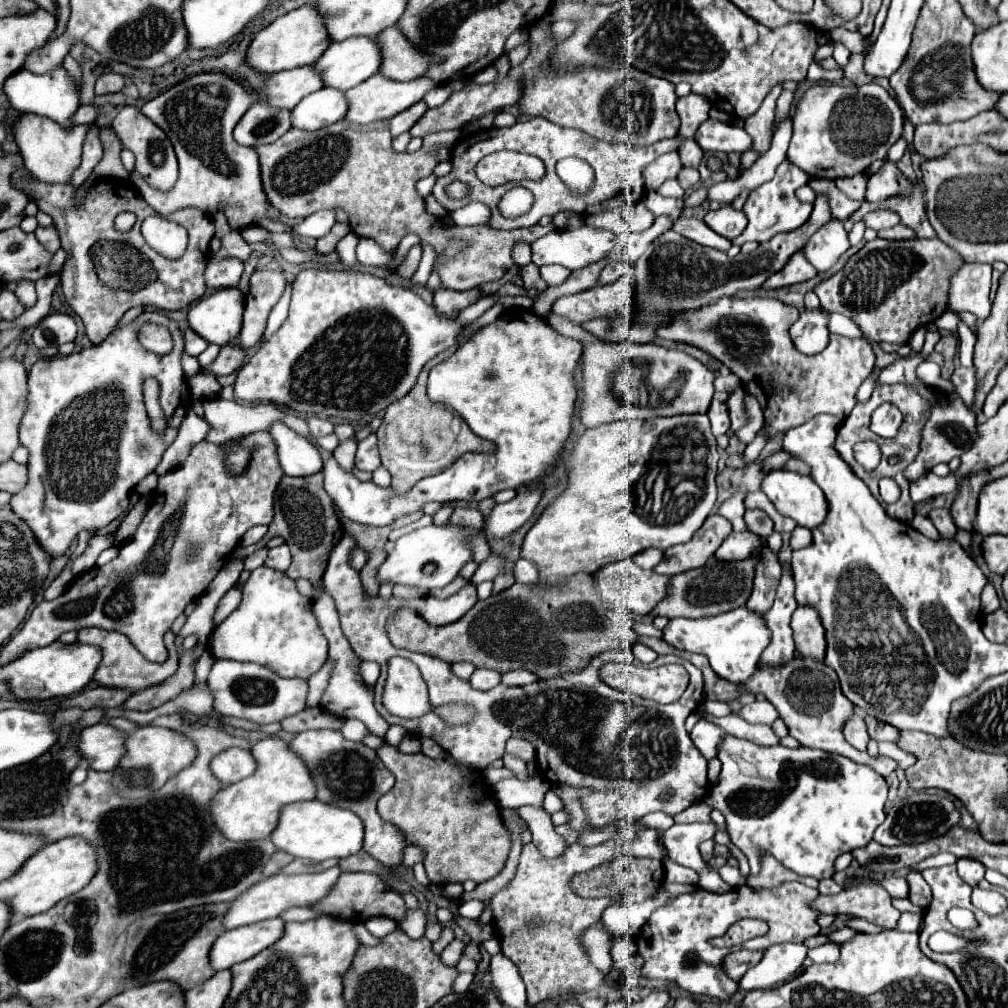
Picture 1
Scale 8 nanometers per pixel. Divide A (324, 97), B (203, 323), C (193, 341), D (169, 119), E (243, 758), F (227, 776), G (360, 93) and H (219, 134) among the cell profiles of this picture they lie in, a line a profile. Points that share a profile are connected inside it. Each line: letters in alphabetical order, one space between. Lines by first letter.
A
B
C
D H
E F
G

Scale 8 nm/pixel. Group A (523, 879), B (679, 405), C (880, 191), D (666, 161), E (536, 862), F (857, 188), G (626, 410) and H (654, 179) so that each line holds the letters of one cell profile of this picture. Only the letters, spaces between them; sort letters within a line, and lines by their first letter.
A E
B G
C
D H
F

